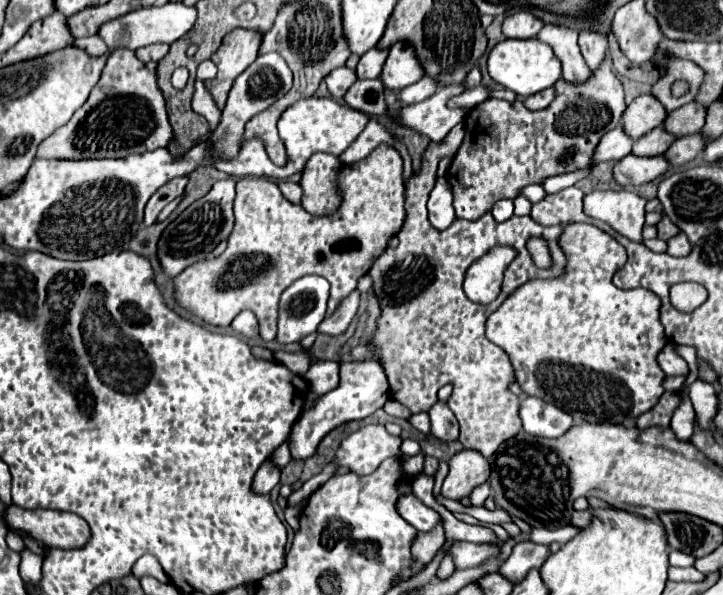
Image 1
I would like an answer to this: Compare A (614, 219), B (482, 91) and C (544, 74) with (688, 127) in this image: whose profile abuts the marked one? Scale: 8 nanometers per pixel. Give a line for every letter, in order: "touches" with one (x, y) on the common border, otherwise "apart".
A: apart
B: apart
C: apart

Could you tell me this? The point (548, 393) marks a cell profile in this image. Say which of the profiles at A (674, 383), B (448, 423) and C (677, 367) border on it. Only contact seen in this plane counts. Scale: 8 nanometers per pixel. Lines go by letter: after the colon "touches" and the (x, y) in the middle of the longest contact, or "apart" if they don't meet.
A: touches (660, 384)
B: apart
C: touches (657, 362)

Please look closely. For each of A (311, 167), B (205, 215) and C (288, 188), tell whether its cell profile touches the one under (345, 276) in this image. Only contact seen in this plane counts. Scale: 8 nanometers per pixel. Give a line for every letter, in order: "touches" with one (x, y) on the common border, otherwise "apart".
A: touches (338, 196)
B: touches (232, 209)
C: touches (284, 195)

